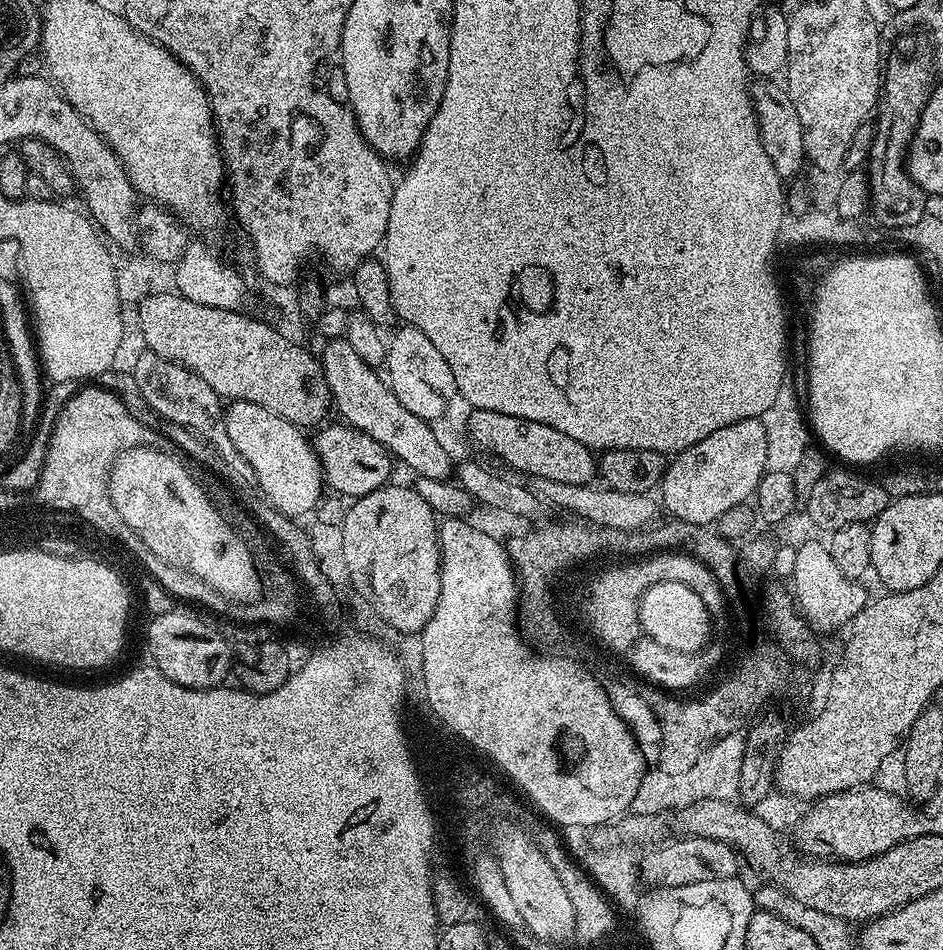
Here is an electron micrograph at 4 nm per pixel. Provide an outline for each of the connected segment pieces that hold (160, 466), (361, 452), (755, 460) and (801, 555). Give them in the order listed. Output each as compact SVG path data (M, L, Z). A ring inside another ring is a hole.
M159 447L128 448L112 461L108 493L114 502L114 510L118 510L123 521L136 524L136 528L140 528L140 536L144 536L144 540L148 540L160 556L168 556L168 560L176 560L176 564L188 564L192 572L200 572L204 580L212 580L216 588L224 588L224 592L232 592L232 596L248 596L255 601L262 592L262 576L246 542L231 527L229 517L216 509L197 477L192 472L188 473L189 465L183 459L175 460L170 453L160 451Z
M345 422L325 423L315 433L314 447L320 468L324 471L324 483L335 495L341 498L365 496L389 483L392 472L393 457L369 434L352 428ZM321 431L321 432L320 432ZM320 432L320 433L319 433Z
M760 418L734 422L730 426L722 426L722 430L714 430L714 434L706 434L702 442L694 442L694 446L671 457L668 469L664 471L664 479L658 485L663 511L665 508L669 517L682 522L715 525L716 519L726 514L730 506L738 506L755 497L758 482L765 474L766 448L766 430Z
M818 540L800 542L796 549L797 561L794 562L794 574L790 578L795 603L809 627L823 634L843 622L850 622L863 610L869 600L869 594L859 583L846 578L842 570L835 565L827 545Z

